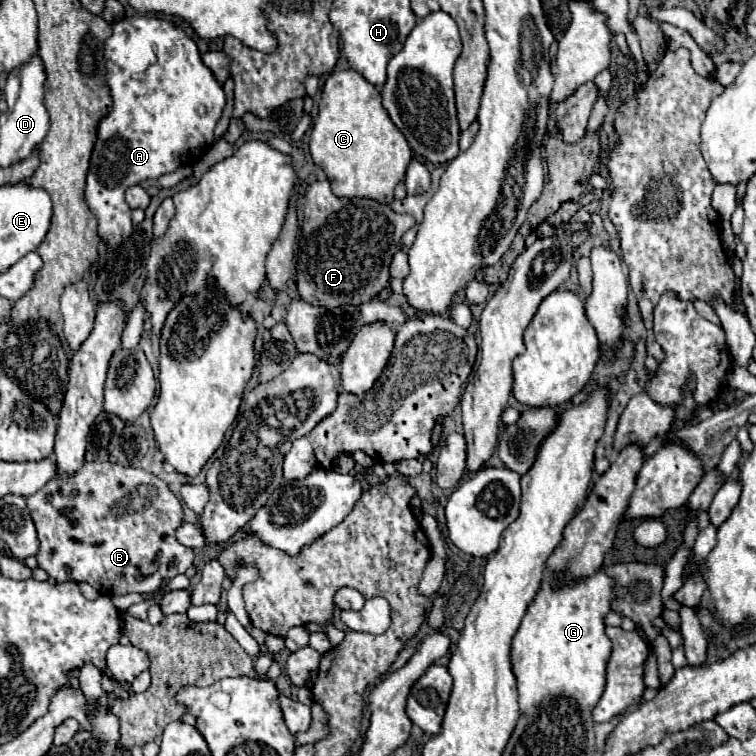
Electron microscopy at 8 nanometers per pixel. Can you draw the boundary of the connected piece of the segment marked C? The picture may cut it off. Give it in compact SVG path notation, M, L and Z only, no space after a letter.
M334 71L322 87L318 117L310 133L310 155L326 173L334 195L368 197L380 203L394 199L394 187L406 175L412 151L382 109L382 97L358 71Z

